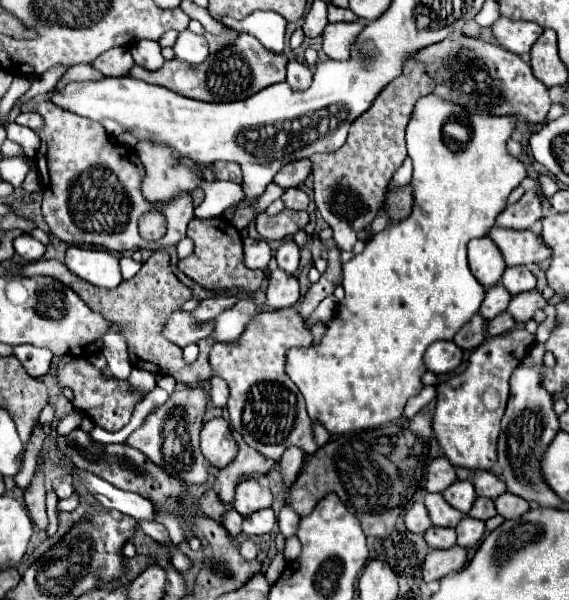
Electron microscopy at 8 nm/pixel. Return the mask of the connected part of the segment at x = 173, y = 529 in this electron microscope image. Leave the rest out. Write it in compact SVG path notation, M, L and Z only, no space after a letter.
M157 510L157 522L161 522L161 524L167 528L169 536L171 536L171 542L173 542L175 546L179 546L179 544L183 542L183 530L181 530L179 522L175 520L175 516L171 516L171 514L165 514L165 512Z

